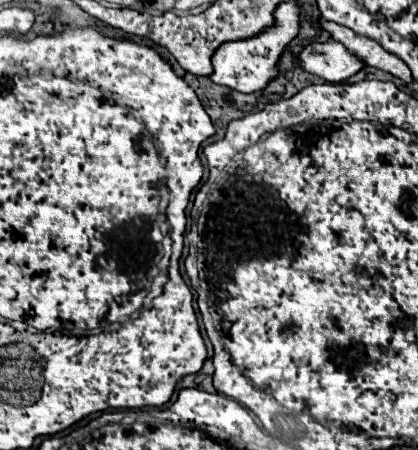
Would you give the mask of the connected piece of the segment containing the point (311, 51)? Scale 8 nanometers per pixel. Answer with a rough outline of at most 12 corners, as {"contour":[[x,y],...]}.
{"contour":[[341,42],[309,44],[299,54],[307,72],[343,82],[365,66]]}

